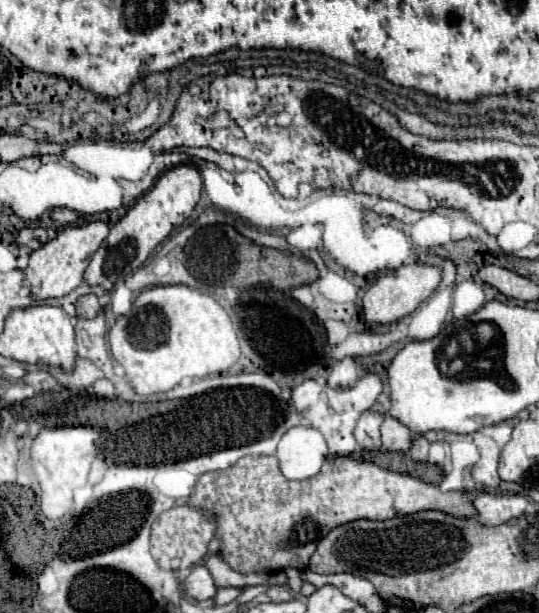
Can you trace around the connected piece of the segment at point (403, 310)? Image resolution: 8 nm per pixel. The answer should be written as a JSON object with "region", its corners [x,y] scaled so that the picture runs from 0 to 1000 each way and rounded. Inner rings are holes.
{"region":[[[750,431],[735,440],[724,440],[709,450],[701,450],[686,470],[675,480],[672,489],[672,509],[683,525],[701,525],[701,529],[724,529],[731,522],[750,519],[753,512],[768,509],[783,489],[790,489],[816,463],[820,457],[820,437],[798,434],[798,431]]]}

